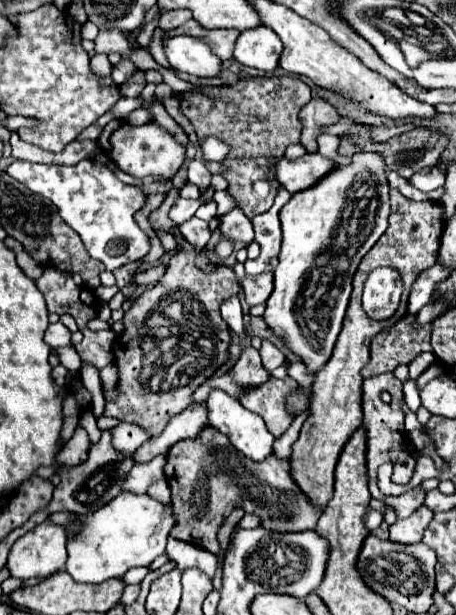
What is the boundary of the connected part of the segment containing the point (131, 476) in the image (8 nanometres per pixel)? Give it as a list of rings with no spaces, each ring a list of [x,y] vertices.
[[[157,455],[153,460],[147,463],[141,463],[139,466],[133,466],[131,472],[125,476],[123,482],[123,492],[131,494],[143,494],[147,490],[147,484],[165,479],[164,465],[166,464],[166,455]]]

